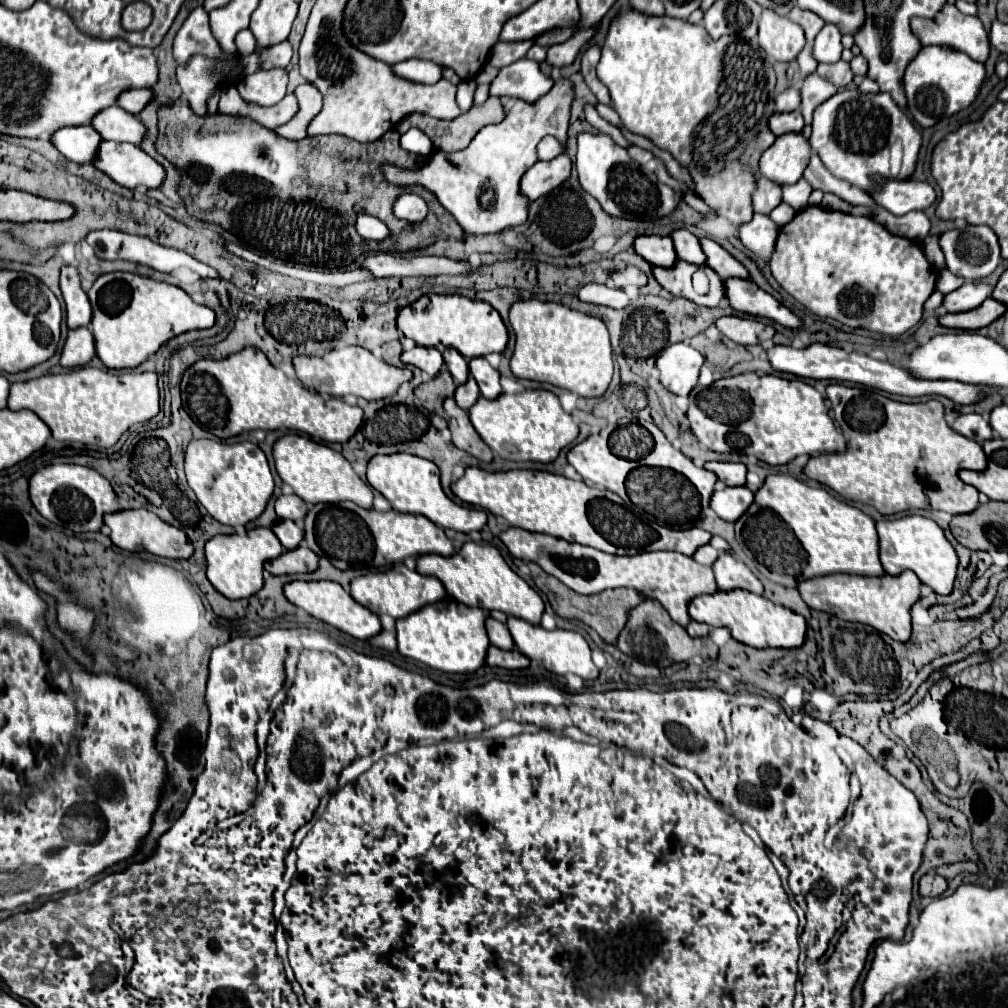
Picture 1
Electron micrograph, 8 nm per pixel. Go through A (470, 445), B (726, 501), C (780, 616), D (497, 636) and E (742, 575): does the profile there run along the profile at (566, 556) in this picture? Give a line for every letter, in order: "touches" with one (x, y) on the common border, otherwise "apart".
A: apart
B: apart
C: touches (696, 597)
D: apart
E: touches (714, 577)

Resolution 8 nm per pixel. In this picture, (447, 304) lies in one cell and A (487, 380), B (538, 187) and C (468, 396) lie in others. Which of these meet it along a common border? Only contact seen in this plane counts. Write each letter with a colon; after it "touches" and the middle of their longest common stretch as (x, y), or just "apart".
A: touches (476, 357)
B: apart
C: apart

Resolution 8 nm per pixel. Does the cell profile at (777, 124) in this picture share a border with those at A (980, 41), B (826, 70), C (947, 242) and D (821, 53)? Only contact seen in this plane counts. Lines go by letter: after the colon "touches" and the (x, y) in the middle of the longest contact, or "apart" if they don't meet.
A: apart
B: apart
C: apart
D: apart

